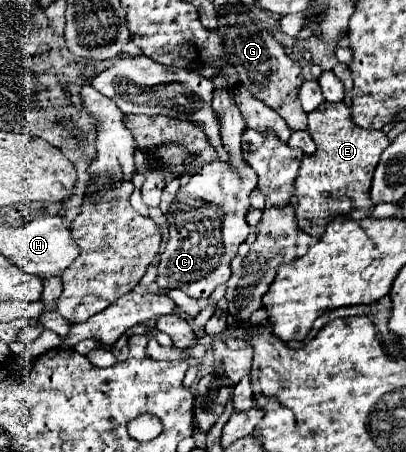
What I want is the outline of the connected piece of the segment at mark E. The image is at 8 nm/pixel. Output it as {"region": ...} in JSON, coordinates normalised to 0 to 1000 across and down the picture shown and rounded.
{"region":[[[793,228],[783,246],[759,254],[759,294],[773,308],[783,334],[773,347],[749,347],[729,392],[729,485],[734,502],[788,529],[803,498],[833,476],[862,485],[911,480],[921,449],[911,440],[911,409],[921,374],[936,356],[936,338],[956,325],[946,290],[892,290],[867,268],[862,241],[847,228]]]}

